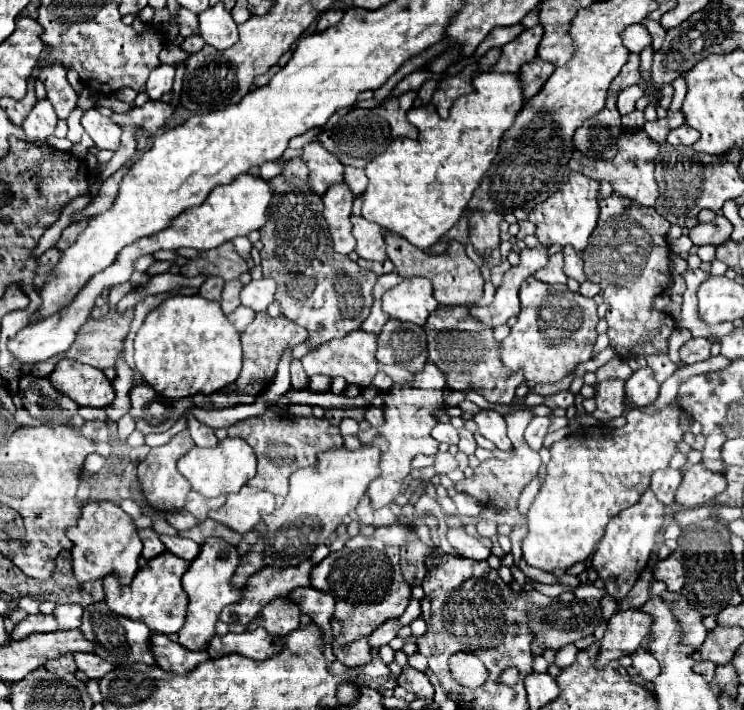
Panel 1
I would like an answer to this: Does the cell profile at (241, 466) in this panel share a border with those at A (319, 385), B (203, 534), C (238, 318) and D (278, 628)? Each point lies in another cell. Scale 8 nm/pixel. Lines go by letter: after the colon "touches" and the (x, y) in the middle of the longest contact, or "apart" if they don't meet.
A: apart
B: apart
C: apart
D: apart

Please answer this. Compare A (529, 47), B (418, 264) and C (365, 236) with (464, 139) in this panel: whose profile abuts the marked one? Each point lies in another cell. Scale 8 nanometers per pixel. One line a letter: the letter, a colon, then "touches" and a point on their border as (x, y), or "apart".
A: touches (504, 72)
B: touches (407, 241)
C: touches (373, 222)

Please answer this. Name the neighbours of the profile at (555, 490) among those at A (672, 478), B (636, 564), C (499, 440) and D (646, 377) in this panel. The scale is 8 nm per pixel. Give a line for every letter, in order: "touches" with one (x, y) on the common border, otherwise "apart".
A: touches (659, 469)
B: touches (610, 519)
C: apart
D: touches (635, 407)

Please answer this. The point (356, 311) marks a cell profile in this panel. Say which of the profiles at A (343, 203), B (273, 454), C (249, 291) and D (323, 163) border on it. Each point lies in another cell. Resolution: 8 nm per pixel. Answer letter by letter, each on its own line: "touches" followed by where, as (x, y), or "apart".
A: touches (328, 230)
B: apart
C: touches (275, 285)
D: touches (308, 179)

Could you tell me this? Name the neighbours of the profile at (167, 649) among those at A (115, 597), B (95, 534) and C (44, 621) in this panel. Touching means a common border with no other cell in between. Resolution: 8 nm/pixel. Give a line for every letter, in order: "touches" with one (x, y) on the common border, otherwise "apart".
A: touches (161, 633)
B: apart
C: apart

